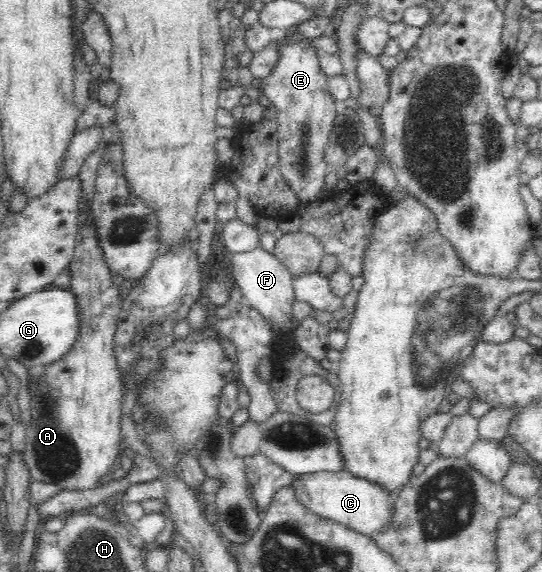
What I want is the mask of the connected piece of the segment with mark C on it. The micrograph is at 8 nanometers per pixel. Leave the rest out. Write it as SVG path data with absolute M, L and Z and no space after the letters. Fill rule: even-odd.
M345 469L303 473L293 478L290 488L296 501L311 513L340 523L358 533L371 537L375 531L389 527L393 497L378 485L357 478Z

